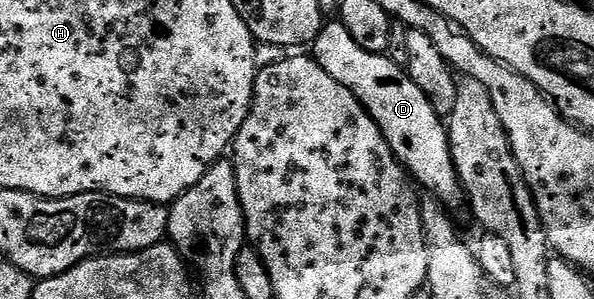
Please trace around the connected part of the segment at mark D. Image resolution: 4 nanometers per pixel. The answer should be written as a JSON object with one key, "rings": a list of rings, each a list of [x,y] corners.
{"rings":[[[338,21],[324,22],[323,28],[320,29],[313,44],[313,58],[319,62],[321,69],[325,69],[329,73],[329,77],[333,77],[333,81],[345,85],[345,89],[349,89],[349,93],[353,93],[357,97],[360,105],[371,114],[373,121],[383,131],[385,141],[389,141],[393,153],[406,167],[408,175],[424,192],[427,190],[428,196],[438,199],[448,209],[464,206],[465,192],[462,183],[459,182],[457,169],[453,165],[446,122],[433,109],[429,97],[425,97],[425,93],[421,93],[421,89],[417,89],[417,85],[413,85],[413,81],[408,77],[404,68],[395,65],[386,54],[374,55],[361,45],[357,45],[357,41],[353,37],[349,37],[347,25]]]}

